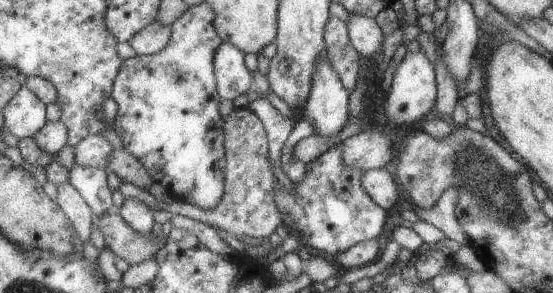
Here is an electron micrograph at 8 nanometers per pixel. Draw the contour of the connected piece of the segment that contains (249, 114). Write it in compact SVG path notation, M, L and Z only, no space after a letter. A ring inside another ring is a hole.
M249 107L233 110L225 122L227 150L225 195L218 208L204 210L192 203L175 199L169 211L213 226L238 239L251 237L275 238L276 226L282 222L281 210L276 204L276 180L272 171L269 133L260 117Z

